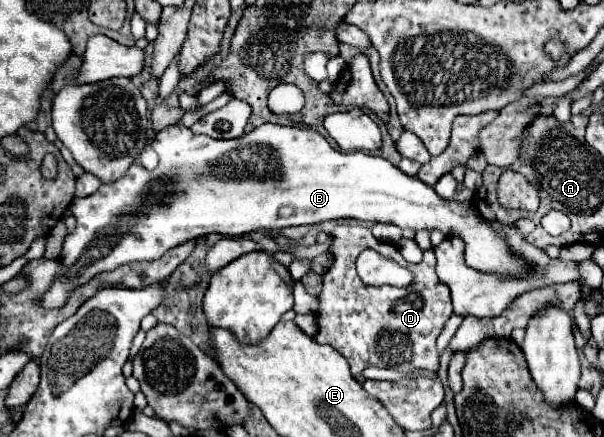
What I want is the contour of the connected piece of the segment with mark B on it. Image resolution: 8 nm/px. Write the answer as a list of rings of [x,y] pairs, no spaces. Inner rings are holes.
[[[174,124],[174,126],[168,126],[168,128],[164,128],[164,130],[160,130],[158,134],[156,134],[156,138],[152,140],[152,144],[150,144],[150,148],[154,150],[154,152],[158,152],[158,156],[160,156],[160,162],[158,162],[158,166],[154,168],[154,170],[146,170],[138,160],[128,168],[128,172],[122,176],[122,178],[118,178],[118,180],[114,180],[114,182],[110,182],[110,184],[102,184],[98,190],[96,190],[96,194],[90,194],[90,196],[86,196],[86,198],[74,198],[74,202],[72,202],[72,206],[70,206],[70,210],[72,210],[72,214],[76,216],[76,230],[74,232],[70,232],[70,234],[66,234],[66,238],[64,238],[64,246],[62,246],[62,254],[60,254],[60,260],[62,260],[62,272],[60,272],[60,278],[54,282],[54,286],[42,296],[42,306],[46,306],[46,308],[54,308],[54,306],[62,306],[62,302],[66,302],[66,298],[68,298],[68,292],[74,288],[74,286],[78,286],[78,284],[82,284],[82,282],[88,282],[94,274],[98,274],[98,272],[102,272],[102,270],[114,270],[114,268],[118,268],[118,266],[122,266],[122,264],[130,264],[130,262],[136,262],[136,260],[158,260],[158,258],[162,258],[168,250],[172,250],[174,246],[178,246],[178,244],[184,244],[184,242],[188,242],[188,240],[194,240],[194,238],[198,238],[198,236],[204,236],[204,234],[210,234],[210,232],[218,232],[218,234],[224,234],[224,236],[242,236],[242,234],[248,234],[248,232],[254,232],[254,230],[278,230],[278,228],[288,228],[288,226],[300,226],[300,224],[316,224],[316,222],[322,222],[322,220],[332,220],[332,218],[358,218],[358,220],[372,220],[372,222],[392,222],[392,224],[396,224],[396,226],[400,226],[400,228],[414,228],[414,230],[442,230],[444,234],[452,234],[452,236],[462,236],[462,240],[466,242],[466,264],[468,266],[472,266],[472,268],[476,268],[476,270],[490,270],[490,274],[498,274],[498,276],[524,276],[526,274],[526,264],[522,262],[522,260],[518,260],[518,258],[514,258],[512,254],[510,254],[510,250],[508,250],[508,244],[506,244],[506,240],[500,236],[500,234],[496,234],[488,224],[486,224],[486,220],[478,214],[478,210],[474,210],[474,204],[472,202],[456,202],[456,200],[444,200],[444,198],[440,198],[436,192],[434,192],[434,188],[430,188],[430,186],[426,186],[426,184],[422,184],[418,178],[412,178],[412,176],[406,176],[400,168],[396,168],[394,164],[390,164],[388,160],[384,160],[384,158],[378,158],[378,156],[370,156],[370,154],[364,154],[364,152],[338,152],[338,150],[334,150],[332,146],[330,146],[330,142],[324,138],[324,136],[320,136],[316,130],[310,130],[310,128],[290,128],[290,126],[278,126],[278,124],[262,124],[262,126],[258,126],[258,128],[254,128],[252,132],[248,132],[248,134],[244,134],[244,136],[240,136],[240,138],[234,138],[234,140],[214,140],[214,138],[208,138],[208,136],[200,136],[200,134],[192,134],[186,126],[182,126],[182,124]],[[248,144],[268,144],[268,146],[272,146],[274,150],[276,150],[276,160],[278,160],[278,168],[272,169],[273,174],[270,172],[271,169],[268,169],[263,175],[263,177],[258,177],[252,175],[252,173],[249,173],[250,175],[245,175],[245,171],[239,172],[239,171],[234,171],[233,173],[222,173],[220,171],[220,167],[224,162],[226,162],[226,154],[230,152],[230,150],[236,150],[236,148],[242,148],[242,146],[248,146]],[[204,176],[212,176],[212,192],[204,192],[204,194],[200,194],[198,192],[198,196],[194,194],[188,194],[188,192],[184,192],[184,194],[176,194],[176,188],[178,186],[202,186],[202,184],[188,184],[188,180],[204,180]],[[156,178],[170,178],[170,180],[174,180],[174,184],[176,184],[176,188],[174,188],[174,194],[172,194],[172,198],[170,200],[166,200],[164,204],[166,204],[166,220],[136,220],[136,218],[130,218],[130,220],[124,220],[122,216],[140,216],[140,214],[144,214],[146,212],[146,208],[148,206],[144,206],[144,196],[146,196],[146,188],[148,188],[148,184],[152,182],[152,180],[156,180]]]

